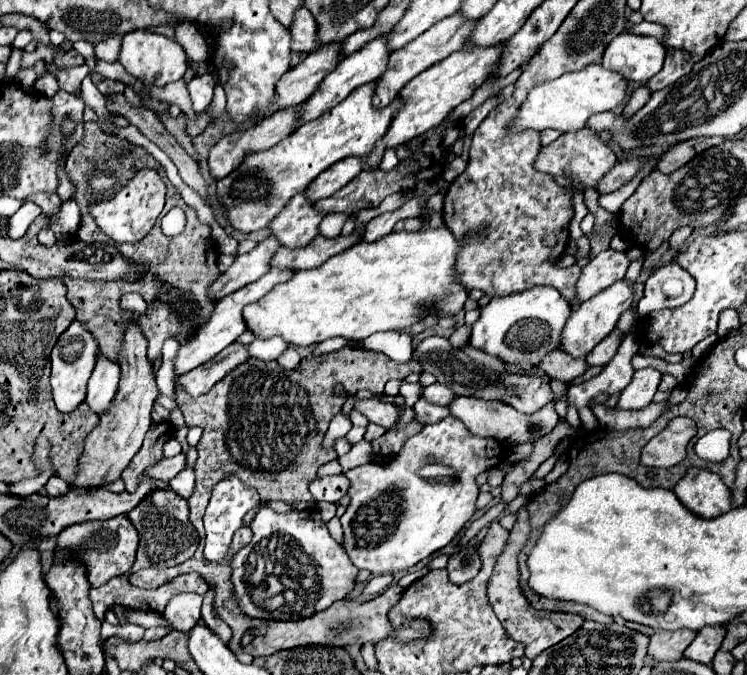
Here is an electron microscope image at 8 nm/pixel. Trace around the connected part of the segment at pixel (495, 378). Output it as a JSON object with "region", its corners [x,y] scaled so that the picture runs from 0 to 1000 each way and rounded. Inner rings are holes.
{"region":[[[590,498],[569,501],[553,524],[561,530],[569,551],[577,551],[585,560],[585,566],[606,575],[606,581],[612,587],[668,593],[668,596],[687,601],[689,607],[695,607],[700,613],[714,613],[740,593],[740,581],[738,581],[732,557],[722,557],[719,551],[663,551],[657,545],[649,545],[649,542],[633,536],[620,519],[606,516]]]}

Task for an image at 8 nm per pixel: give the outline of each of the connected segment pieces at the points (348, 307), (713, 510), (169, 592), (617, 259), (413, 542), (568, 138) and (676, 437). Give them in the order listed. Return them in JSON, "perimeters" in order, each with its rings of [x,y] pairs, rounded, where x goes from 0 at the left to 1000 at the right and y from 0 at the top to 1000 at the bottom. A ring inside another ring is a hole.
{"perimeters":[[[[598,335],[585,341],[569,338],[561,344],[523,344],[502,359],[483,356],[419,400],[395,403],[384,418],[371,421],[357,439],[344,444],[344,450],[333,450],[325,459],[328,483],[349,504],[376,498],[390,513],[416,513],[448,498],[486,504],[510,489],[542,489],[569,468],[561,447],[572,450],[580,462],[612,465],[625,444],[625,433],[609,418],[609,382],[614,370],[617,364]]],[[[922,693],[920,702],[904,717],[904,735],[938,767],[960,767],[979,756],[979,732],[960,702],[949,696]]],[[[173,850],[157,853],[146,859],[143,865],[133,871],[122,871],[119,883],[124,892],[127,913],[133,919],[141,916],[141,904],[146,898],[165,898],[175,904],[191,904],[191,907],[218,907],[224,892],[234,880],[245,877],[261,877],[261,880],[274,880],[277,865],[218,865],[216,871],[207,874],[189,874],[173,865]]],[[[818,367],[799,376],[780,400],[772,415],[772,450],[788,444],[799,433],[815,427],[837,409],[842,397],[842,382],[834,373],[821,373]]],[[[598,616],[590,625],[572,628],[566,640],[548,649],[531,681],[521,690],[489,687],[462,699],[470,711],[470,747],[456,764],[456,779],[462,788],[459,812],[470,833],[481,844],[494,844],[499,853],[529,850],[548,844],[566,827],[596,812],[636,759],[636,741],[641,735],[636,705],[665,690],[676,673],[679,664],[665,652],[633,646],[617,622]],[[574,676],[582,676],[593,690],[609,693],[614,699],[612,714],[572,717],[561,708],[558,696],[572,687],[569,681]]],[[[780,190],[778,196],[759,196],[759,199],[751,199],[740,213],[724,219],[719,237],[716,237],[716,249],[722,255],[730,255],[730,258],[754,258],[759,264],[764,264],[764,270],[770,273],[770,279],[780,281],[783,276],[788,279],[797,279],[799,270],[805,267],[807,258],[815,255],[815,249],[821,249],[826,240],[821,222],[807,213],[799,199],[788,190]]],[[[901,619],[888,640],[866,655],[858,673],[858,687],[866,693],[898,693],[917,679],[917,664],[933,641],[924,619]]]]}

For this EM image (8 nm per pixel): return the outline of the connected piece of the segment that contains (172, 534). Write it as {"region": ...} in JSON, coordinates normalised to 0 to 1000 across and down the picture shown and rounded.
{"region":[[[232,726],[205,729],[170,764],[181,776],[186,794],[189,794],[183,830],[175,841],[175,847],[181,847],[186,841],[197,841],[197,839],[207,839],[207,841],[237,839],[237,836],[253,830],[261,821],[264,806],[266,806],[266,794],[264,794],[264,785],[258,782],[258,776],[253,773],[250,741],[245,741]]]}

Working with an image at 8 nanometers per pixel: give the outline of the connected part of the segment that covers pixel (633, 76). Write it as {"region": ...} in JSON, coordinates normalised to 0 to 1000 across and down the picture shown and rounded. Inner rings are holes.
{"region":[[[834,47],[815,62],[805,95],[821,107],[829,107],[837,119],[866,121],[885,104],[888,86],[890,71],[880,56]]]}

